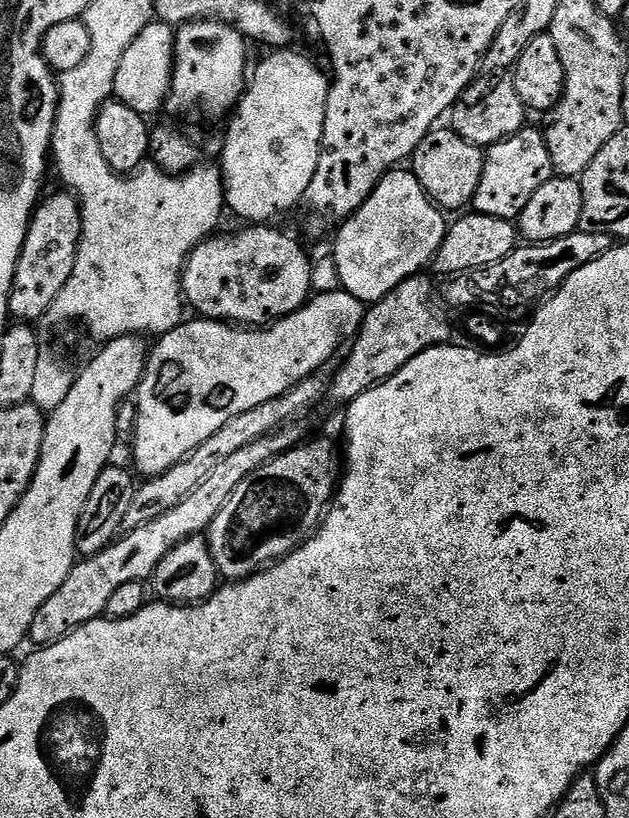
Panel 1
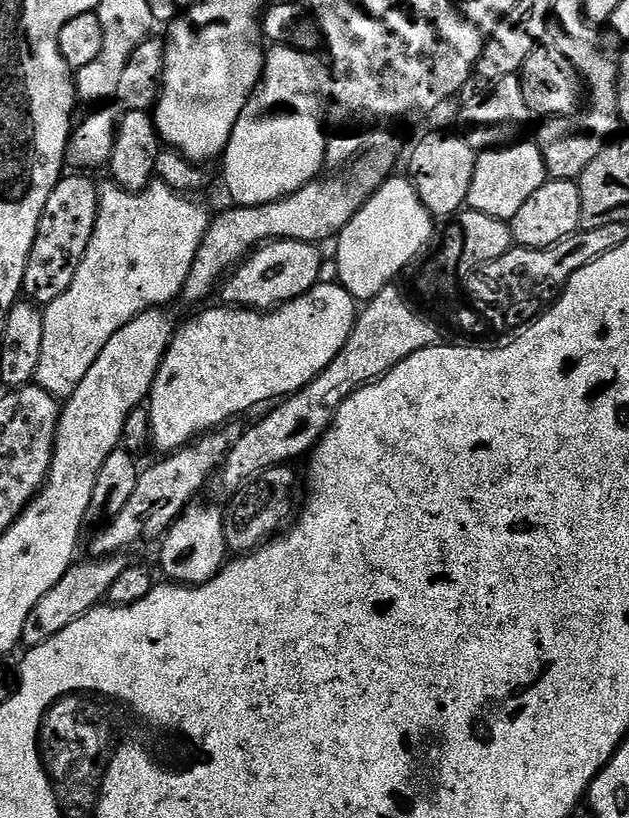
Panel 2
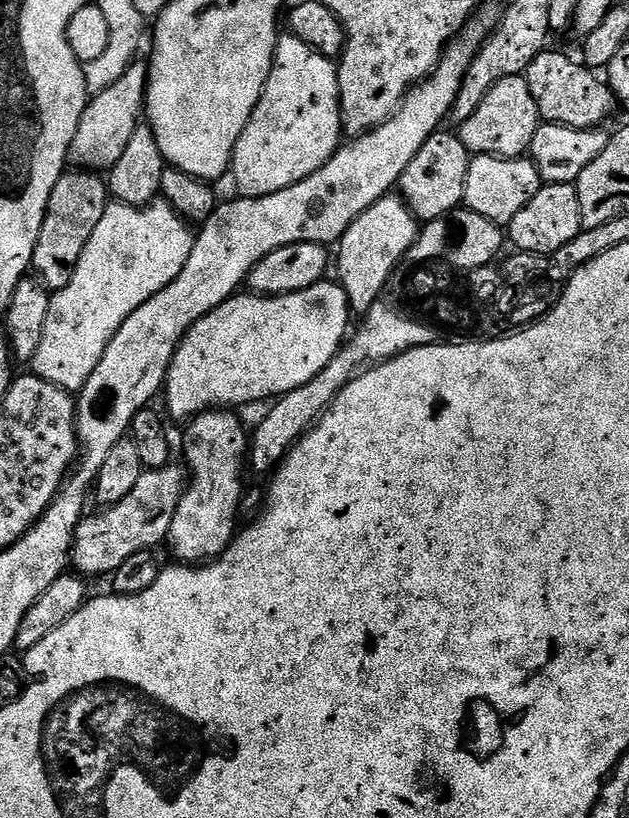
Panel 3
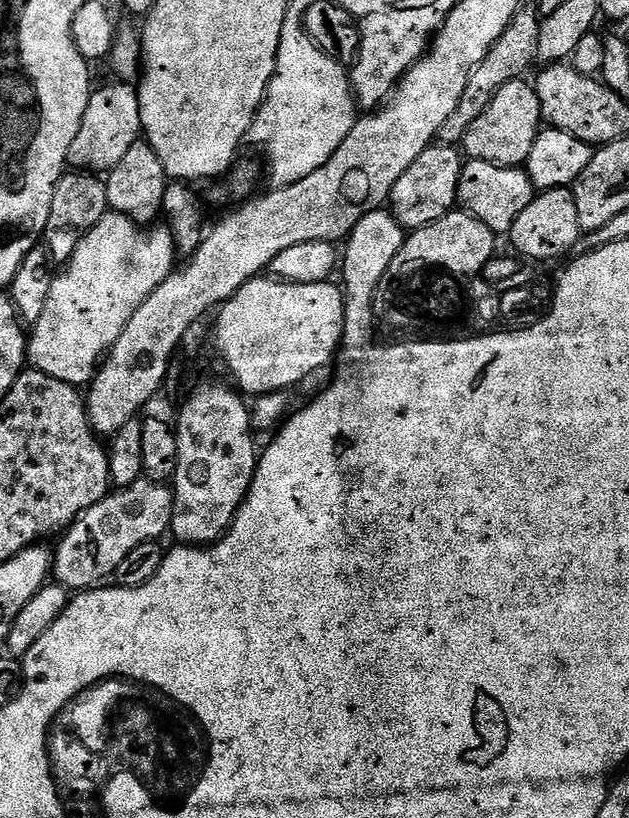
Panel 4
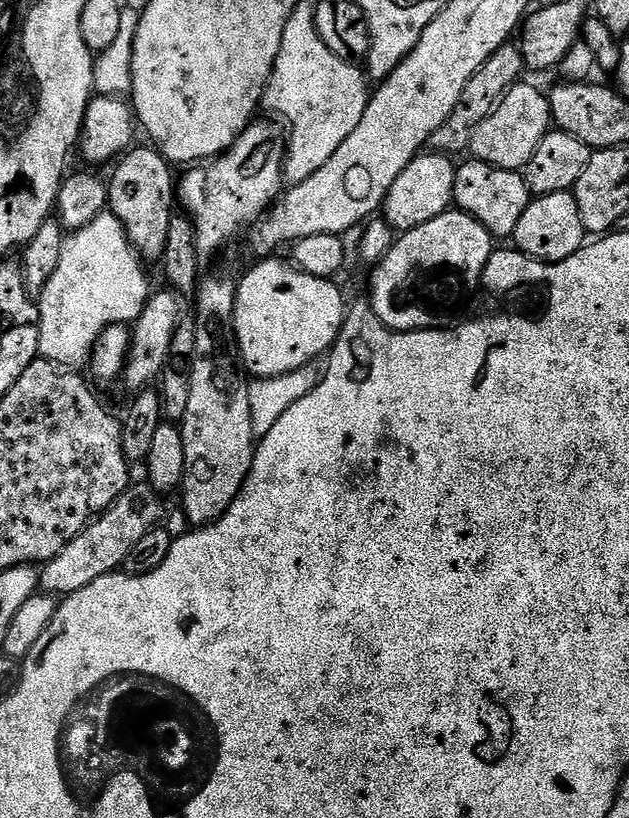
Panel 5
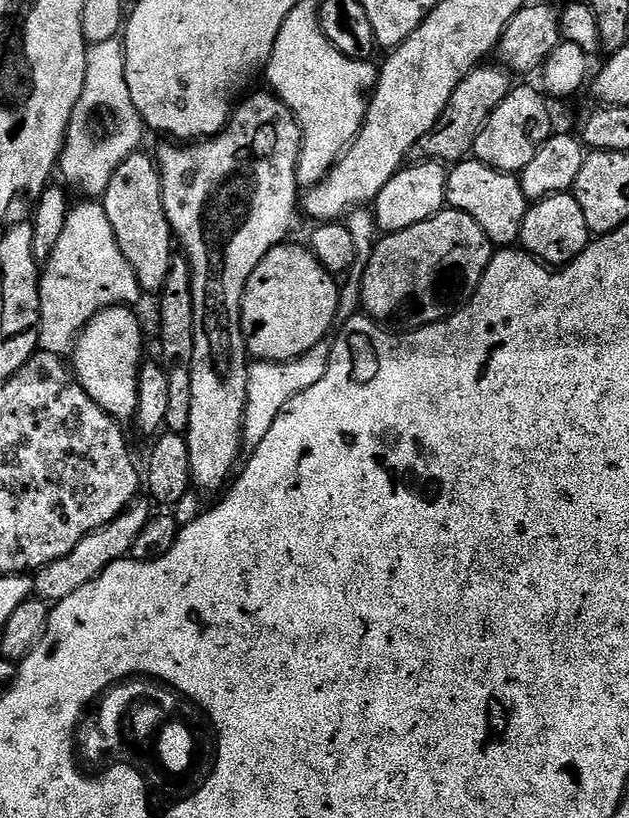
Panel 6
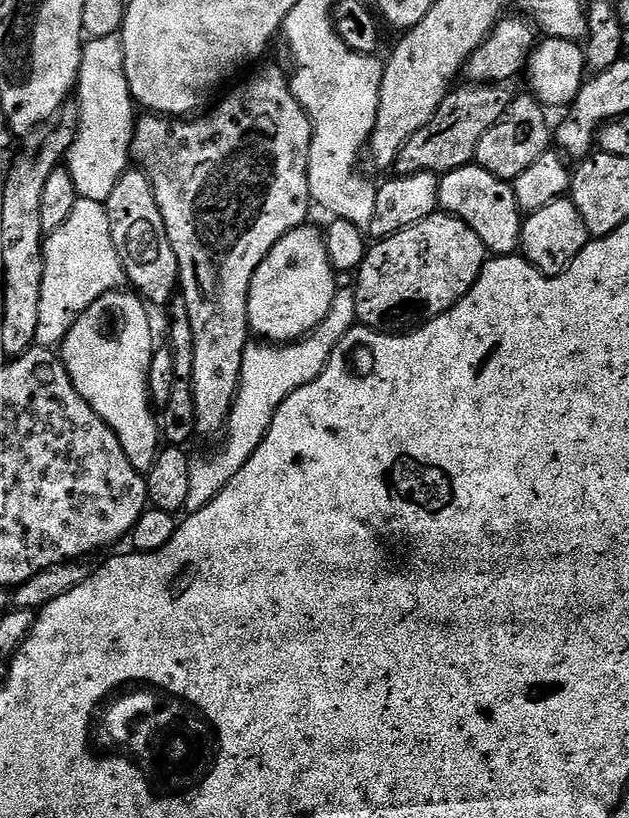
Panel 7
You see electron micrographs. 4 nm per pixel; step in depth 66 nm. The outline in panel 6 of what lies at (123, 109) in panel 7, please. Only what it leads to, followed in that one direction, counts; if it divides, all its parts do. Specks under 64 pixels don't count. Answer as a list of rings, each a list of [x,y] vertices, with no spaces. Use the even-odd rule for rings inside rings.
[[[117,38],[110,42],[91,45],[86,54],[86,82],[82,86],[82,98],[72,115],[68,135],[64,137],[64,149],[60,151],[58,172],[76,188],[85,192],[85,197],[103,197],[114,170],[126,162],[141,147],[146,125],[130,98],[130,86],[126,86],[126,58],[124,41]],[[105,112],[112,116],[112,129],[105,136],[96,133],[96,116]]]

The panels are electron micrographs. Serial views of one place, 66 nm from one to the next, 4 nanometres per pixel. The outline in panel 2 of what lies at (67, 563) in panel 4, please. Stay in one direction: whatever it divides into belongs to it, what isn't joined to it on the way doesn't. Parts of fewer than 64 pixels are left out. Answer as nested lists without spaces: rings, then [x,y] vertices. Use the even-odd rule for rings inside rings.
[[[229,422],[219,430],[209,431],[201,435],[195,442],[183,447],[178,452],[165,455],[157,464],[152,464],[141,471],[138,486],[134,486],[134,494],[130,502],[118,518],[109,520],[99,529],[100,532],[92,540],[91,555],[96,558],[107,558],[127,553],[127,548],[135,546],[139,540],[147,536],[163,537],[164,533],[175,524],[184,509],[197,499],[196,496],[204,488],[208,479],[223,465],[228,452],[238,442],[242,428],[236,422]]]

